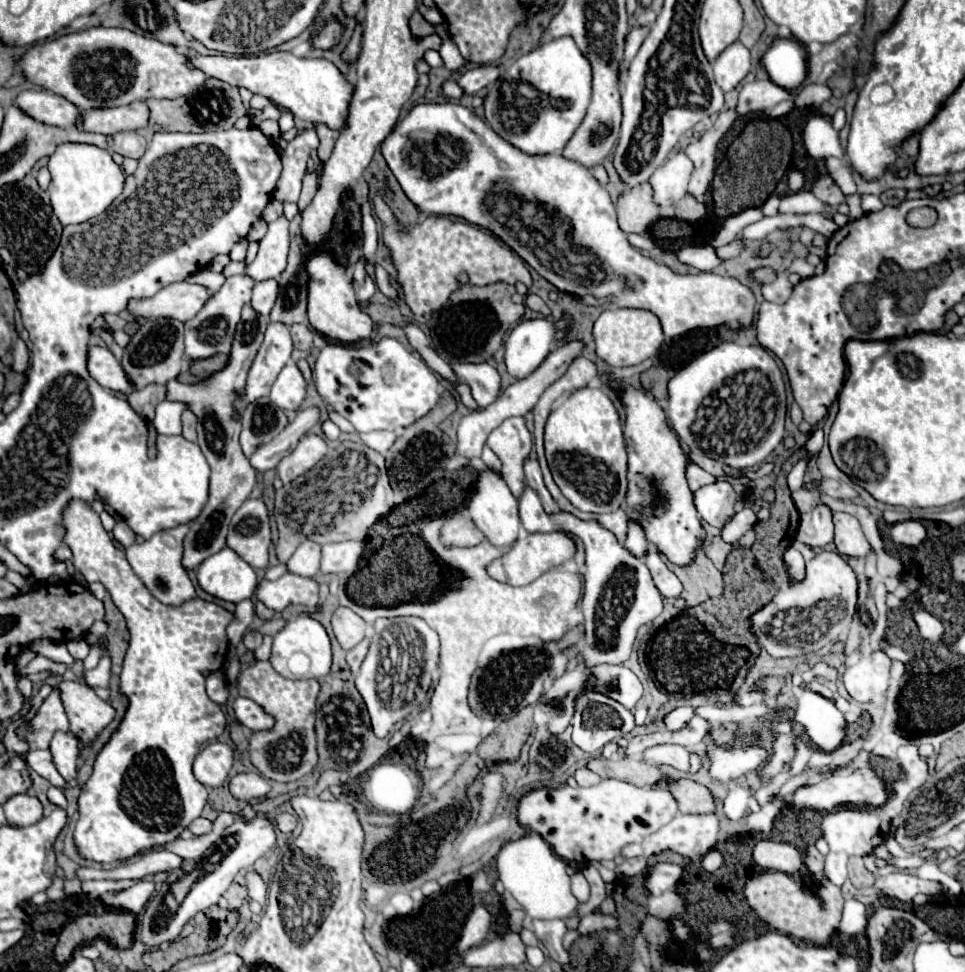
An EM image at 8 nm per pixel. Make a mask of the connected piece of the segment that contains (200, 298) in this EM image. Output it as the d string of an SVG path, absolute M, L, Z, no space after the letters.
M172 283L150 299L130 301L128 311L136 317L172 317L178 321L190 321L208 301L212 293L204 285L196 283Z

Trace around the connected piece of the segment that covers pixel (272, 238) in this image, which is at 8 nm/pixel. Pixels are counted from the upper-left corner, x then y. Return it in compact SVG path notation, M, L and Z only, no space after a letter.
M282 215L280 219L268 223L268 233L260 241L258 255L246 269L248 277L252 277L254 281L276 279L286 269L288 247L290 247L288 221Z

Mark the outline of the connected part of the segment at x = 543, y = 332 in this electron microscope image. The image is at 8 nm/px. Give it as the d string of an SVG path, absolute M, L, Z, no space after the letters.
M530 319L518 323L506 339L506 369L512 377L524 379L546 359L556 347L556 339L564 335L568 319L558 323L548 319Z

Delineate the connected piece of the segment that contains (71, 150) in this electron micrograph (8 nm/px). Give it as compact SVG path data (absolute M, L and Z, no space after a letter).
M62 143L48 159L48 171L52 175L52 183L48 187L48 195L62 225L84 223L92 217L104 213L112 201L124 189L124 171L114 163L112 155L106 149L88 143Z

